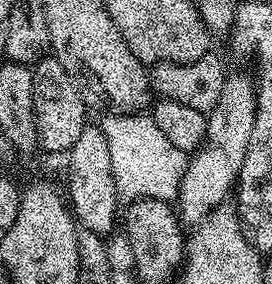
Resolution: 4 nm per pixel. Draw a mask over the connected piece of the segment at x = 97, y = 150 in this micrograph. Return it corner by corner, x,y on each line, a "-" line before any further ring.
94,124
87,125
67,152
66,159
68,159
66,196
75,219
85,231
101,236
111,235
110,232
116,222
116,212
118,210
119,213
120,210
120,201
115,176
112,174
108,140
102,133
101,127

